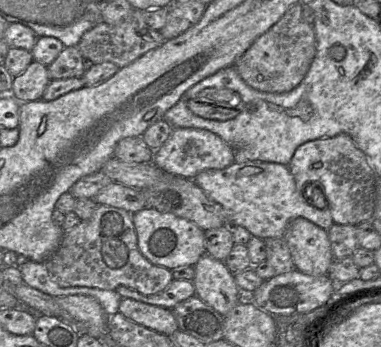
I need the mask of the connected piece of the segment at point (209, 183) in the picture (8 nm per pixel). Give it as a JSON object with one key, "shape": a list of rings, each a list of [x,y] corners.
{"shape":[[[233,162],[224,169],[201,171],[193,180],[208,197],[224,208],[228,225],[243,226],[252,236],[261,239],[283,238],[289,223],[298,217],[305,218],[324,230],[334,224],[330,210],[312,205],[305,194],[297,190],[289,167],[280,163]]]}

